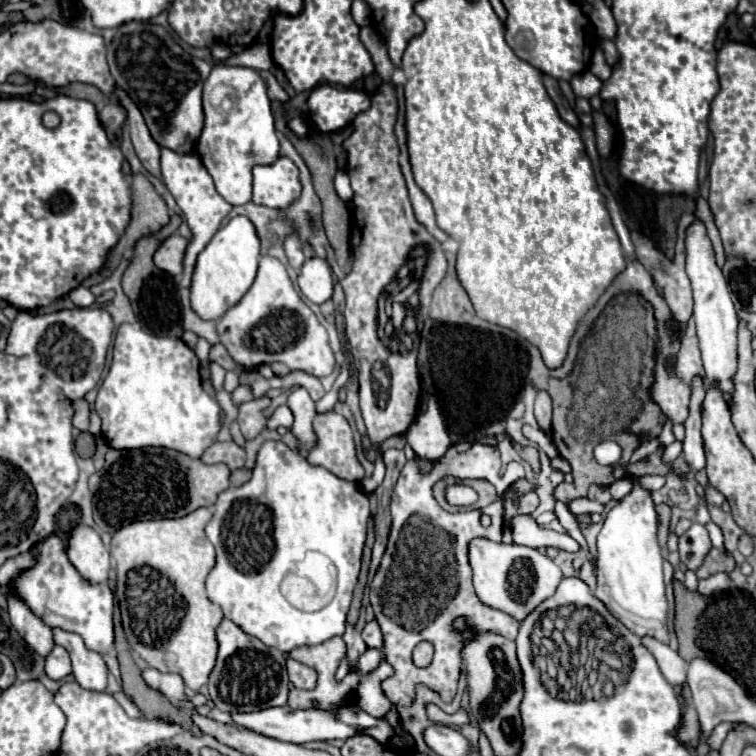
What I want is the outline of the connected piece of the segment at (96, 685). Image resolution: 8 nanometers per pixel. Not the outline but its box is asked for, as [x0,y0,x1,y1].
[53,628,107,692]

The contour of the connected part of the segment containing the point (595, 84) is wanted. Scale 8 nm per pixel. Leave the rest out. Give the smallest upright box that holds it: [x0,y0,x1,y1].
[571,70,603,98]

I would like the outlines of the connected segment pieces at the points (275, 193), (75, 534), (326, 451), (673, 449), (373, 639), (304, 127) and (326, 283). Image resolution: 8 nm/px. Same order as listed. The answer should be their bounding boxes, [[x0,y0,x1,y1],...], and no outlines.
[[253,156,301,208],[67,524,109,584],[315,412,365,482],[661,442,681,464],[361,620,383,648],[288,117,308,138],[299,258,333,304]]

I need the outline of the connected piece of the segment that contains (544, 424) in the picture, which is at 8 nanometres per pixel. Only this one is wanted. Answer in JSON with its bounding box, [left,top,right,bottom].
[535,392,551,438]

